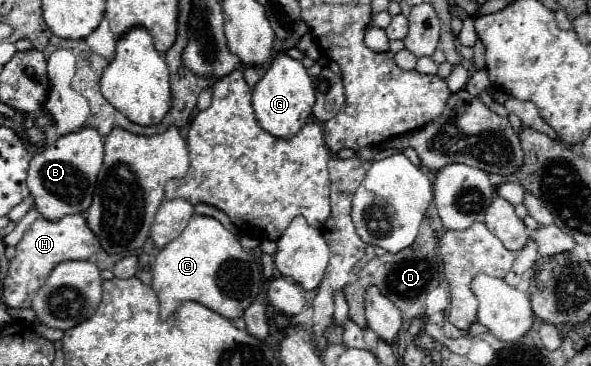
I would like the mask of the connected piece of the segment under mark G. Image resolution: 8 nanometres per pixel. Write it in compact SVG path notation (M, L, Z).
M284 53L276 55L266 75L254 85L252 107L254 107L258 125L264 131L268 131L278 139L294 137L302 129L302 125L308 123L314 107L314 85L304 65L300 61L290 59Z

